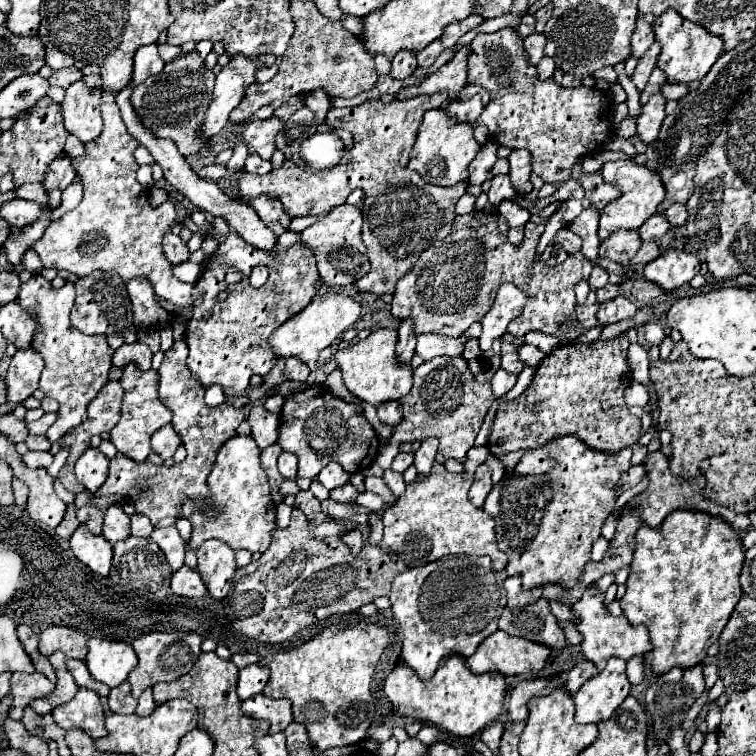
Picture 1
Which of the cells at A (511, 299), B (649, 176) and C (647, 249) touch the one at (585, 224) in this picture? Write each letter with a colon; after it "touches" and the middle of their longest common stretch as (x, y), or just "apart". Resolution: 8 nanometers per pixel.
A: apart
B: touches (597, 226)
C: apart

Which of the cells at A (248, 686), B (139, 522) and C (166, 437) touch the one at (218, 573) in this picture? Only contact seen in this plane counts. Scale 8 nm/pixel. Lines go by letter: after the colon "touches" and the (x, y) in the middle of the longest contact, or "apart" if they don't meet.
A: apart
B: apart
C: apart

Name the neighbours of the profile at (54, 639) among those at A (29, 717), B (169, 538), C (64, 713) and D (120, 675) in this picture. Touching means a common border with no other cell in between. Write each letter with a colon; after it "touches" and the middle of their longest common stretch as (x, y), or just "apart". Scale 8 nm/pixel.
A: apart
B: apart
C: apart
D: touches (87, 648)

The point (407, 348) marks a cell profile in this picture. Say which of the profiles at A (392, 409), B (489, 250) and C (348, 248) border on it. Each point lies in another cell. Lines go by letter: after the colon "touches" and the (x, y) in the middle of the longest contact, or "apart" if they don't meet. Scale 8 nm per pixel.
A: apart
B: touches (414, 322)
C: apart

